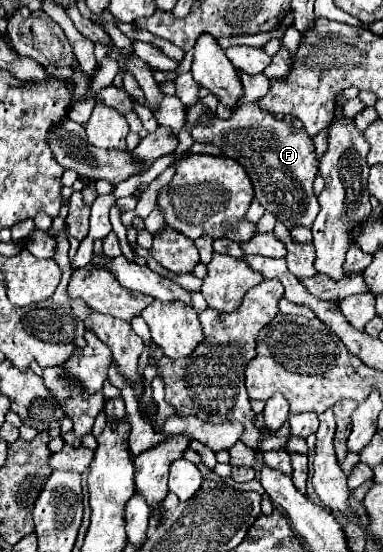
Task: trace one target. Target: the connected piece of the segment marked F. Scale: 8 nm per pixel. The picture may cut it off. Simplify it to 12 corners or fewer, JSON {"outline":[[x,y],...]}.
{"outline":[[259,103],[187,109],[195,141],[239,161],[287,227],[319,213],[313,139]]}

